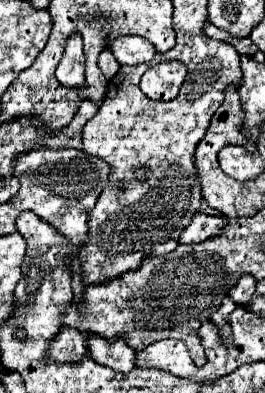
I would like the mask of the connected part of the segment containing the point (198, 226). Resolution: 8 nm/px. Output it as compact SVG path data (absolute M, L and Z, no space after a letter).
M199 212L193 216L191 224L183 230L179 242L181 244L199 244L209 238L221 236L225 222L227 222L227 218L223 218L223 216L207 216L207 214Z

